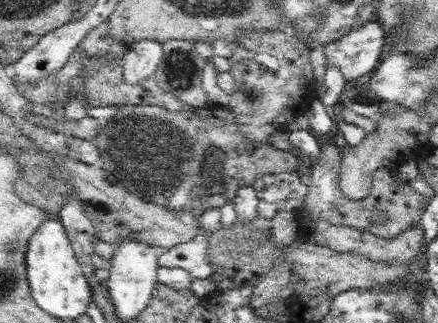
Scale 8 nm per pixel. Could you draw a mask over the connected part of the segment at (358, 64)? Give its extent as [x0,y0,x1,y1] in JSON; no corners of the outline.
[324,22,386,82]

